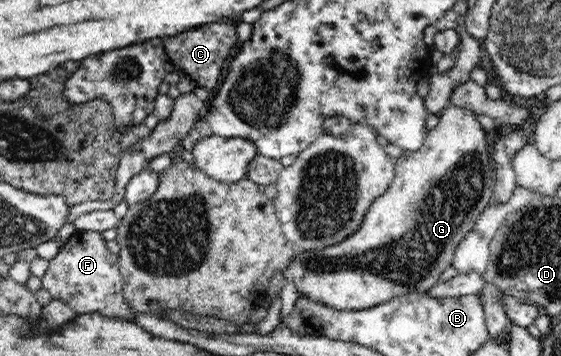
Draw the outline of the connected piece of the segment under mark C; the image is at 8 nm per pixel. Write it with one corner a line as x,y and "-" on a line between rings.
205,24
205,26
193,28
193,32
181,32
181,36
169,36
163,38
162,44
168,54
168,62
175,64
181,72
189,74
199,86
213,90
219,84
221,70
227,64
227,56
235,50
239,38
233,26
227,24

